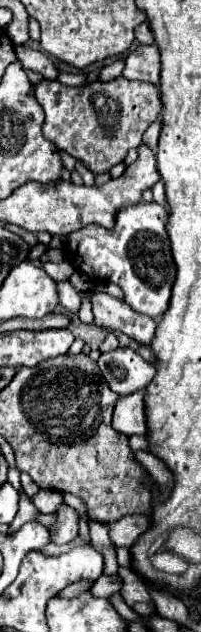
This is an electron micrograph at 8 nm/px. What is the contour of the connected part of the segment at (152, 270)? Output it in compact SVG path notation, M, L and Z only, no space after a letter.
M139 201L137 205L125 205L117 211L113 229L87 225L69 233L65 245L67 259L89 279L119 285L125 295L125 303L129 303L133 311L159 321L169 307L171 287L175 281L175 263L165 231L167 219L169 211L157 203Z

